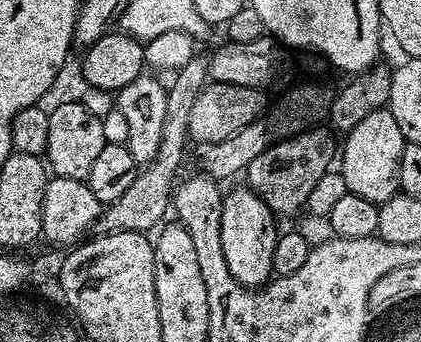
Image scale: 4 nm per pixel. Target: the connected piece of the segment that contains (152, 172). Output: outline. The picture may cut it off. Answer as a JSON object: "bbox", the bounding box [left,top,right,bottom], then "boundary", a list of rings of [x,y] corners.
{"bbox":[95,53,210,233],"boundary":[[[201,53],[194,54],[193,59],[177,70],[172,79],[173,84],[170,82],[167,87],[167,121],[161,138],[161,154],[154,162],[138,170],[135,181],[131,181],[127,193],[123,193],[119,201],[110,203],[104,208],[101,218],[95,224],[98,232],[143,231],[149,233],[166,218],[165,214],[170,214],[175,184],[179,179],[177,170],[185,159],[185,143],[190,142],[191,108],[195,105],[195,97],[199,97],[201,90],[210,82],[208,58],[204,54],[201,56]]]}

